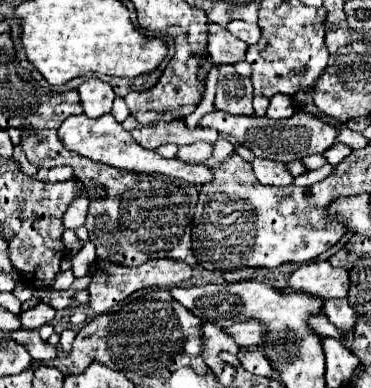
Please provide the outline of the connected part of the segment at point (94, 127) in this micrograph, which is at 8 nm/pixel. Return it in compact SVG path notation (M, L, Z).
M112 114L108 116L102 116L102 118L88 118L88 116L70 116L60 128L58 128L58 136L64 144L64 148L76 152L76 154L82 154L94 162L102 162L102 164L108 164L108 166L114 166L118 170L128 170L128 172L138 172L138 174L146 174L146 172L152 172L152 174L166 174L166 176L172 176L172 178L180 178L180 180L186 180L190 184L206 184L206 180L210 180L210 168L204 166L204 164L186 164L182 160L166 160L162 158L158 152L154 150L146 150L142 148L140 144L134 142L132 134L126 132L122 128L120 122L114 120Z

